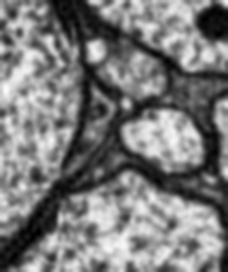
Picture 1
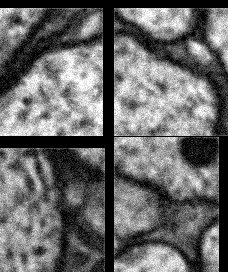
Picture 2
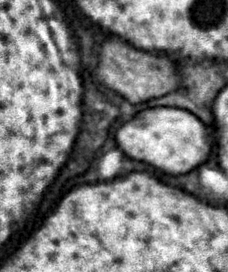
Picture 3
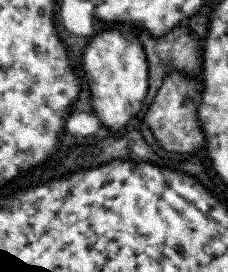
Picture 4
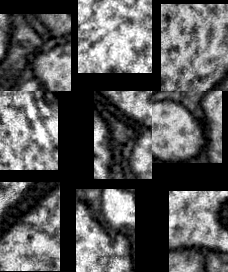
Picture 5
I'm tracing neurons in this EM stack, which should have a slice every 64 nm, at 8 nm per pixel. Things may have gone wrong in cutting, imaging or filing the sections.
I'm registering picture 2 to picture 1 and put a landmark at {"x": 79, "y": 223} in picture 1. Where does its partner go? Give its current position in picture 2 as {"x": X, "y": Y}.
{"x": 56, "y": 83}

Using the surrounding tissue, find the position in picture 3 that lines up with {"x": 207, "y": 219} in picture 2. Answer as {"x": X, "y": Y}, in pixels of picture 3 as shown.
{"x": 220, "y": 81}

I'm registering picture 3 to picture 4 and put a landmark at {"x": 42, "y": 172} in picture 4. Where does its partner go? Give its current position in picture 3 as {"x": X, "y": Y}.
{"x": 58, "y": 190}

